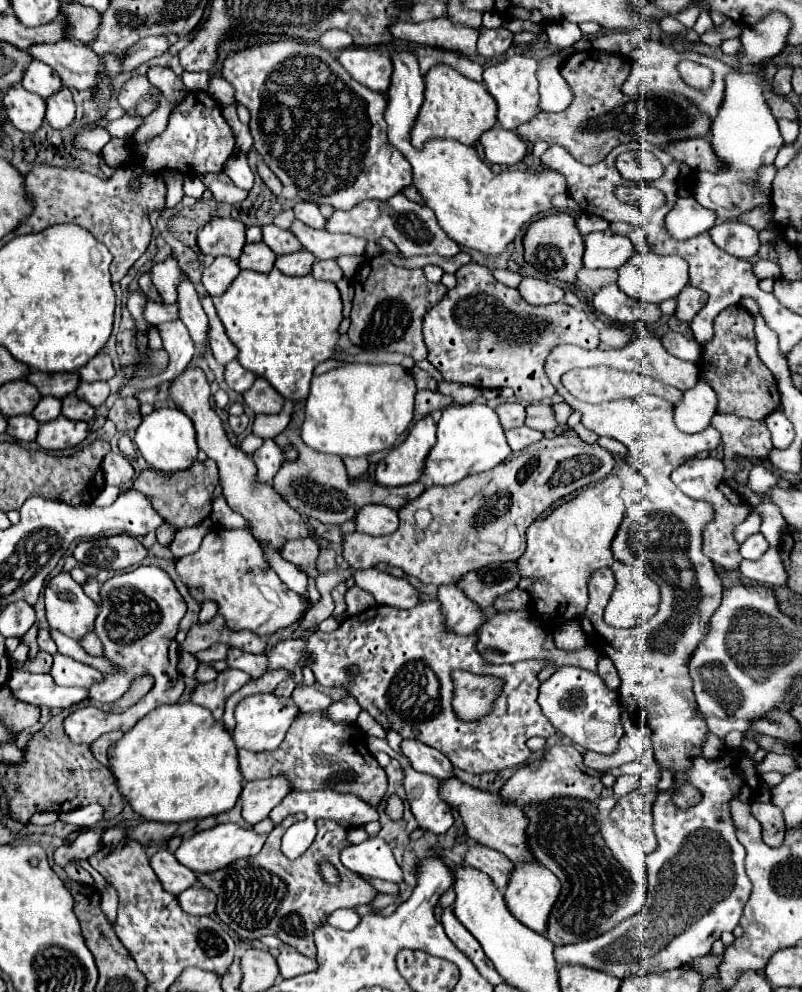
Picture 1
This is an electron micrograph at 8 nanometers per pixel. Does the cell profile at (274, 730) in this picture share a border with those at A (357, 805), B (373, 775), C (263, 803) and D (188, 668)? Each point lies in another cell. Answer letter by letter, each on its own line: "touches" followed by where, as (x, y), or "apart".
A: apart
B: touches (280, 743)
C: apart
D: apart

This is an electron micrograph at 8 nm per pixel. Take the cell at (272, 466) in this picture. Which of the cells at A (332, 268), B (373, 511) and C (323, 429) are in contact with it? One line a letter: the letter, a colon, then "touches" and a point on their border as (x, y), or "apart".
A: apart
B: apart
C: apart

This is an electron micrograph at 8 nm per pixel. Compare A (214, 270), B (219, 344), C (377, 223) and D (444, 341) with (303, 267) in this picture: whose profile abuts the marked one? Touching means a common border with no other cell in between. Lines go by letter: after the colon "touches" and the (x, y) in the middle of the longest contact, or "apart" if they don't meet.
A: apart
B: apart
C: apart
D: apart

